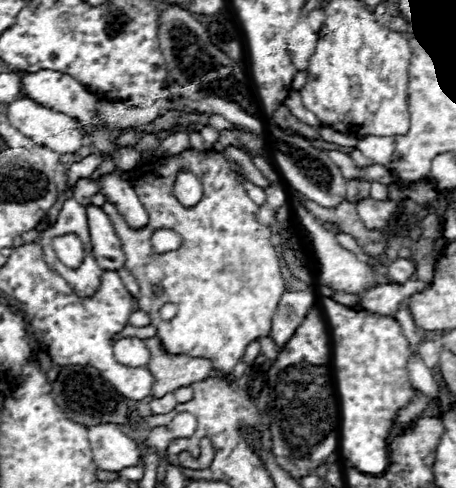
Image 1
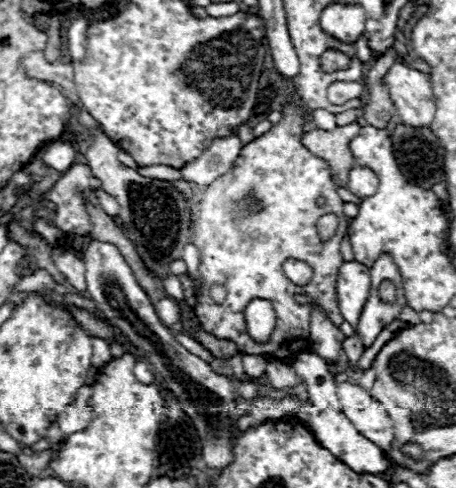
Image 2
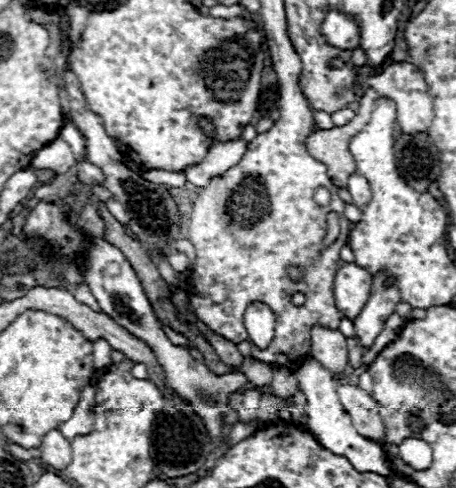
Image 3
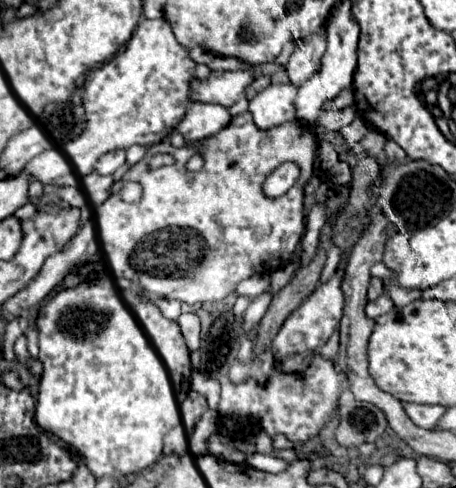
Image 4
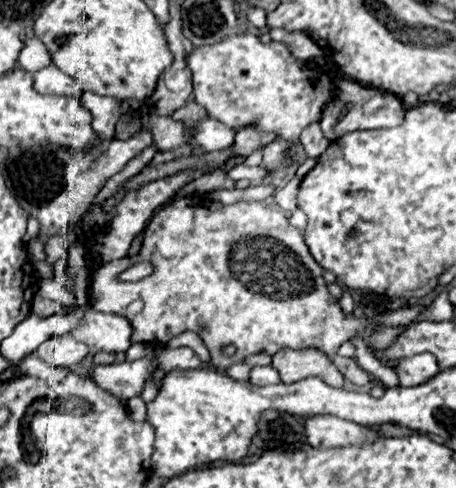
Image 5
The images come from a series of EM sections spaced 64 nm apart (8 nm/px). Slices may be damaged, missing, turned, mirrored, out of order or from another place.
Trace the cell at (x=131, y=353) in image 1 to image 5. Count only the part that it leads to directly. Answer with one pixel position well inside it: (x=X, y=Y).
(x=261, y=377)

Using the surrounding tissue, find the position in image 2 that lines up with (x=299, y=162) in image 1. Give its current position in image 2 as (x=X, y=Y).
(x=118, y=295)

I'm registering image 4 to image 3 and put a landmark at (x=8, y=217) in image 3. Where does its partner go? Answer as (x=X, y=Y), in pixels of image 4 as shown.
(x=299, y=456)

